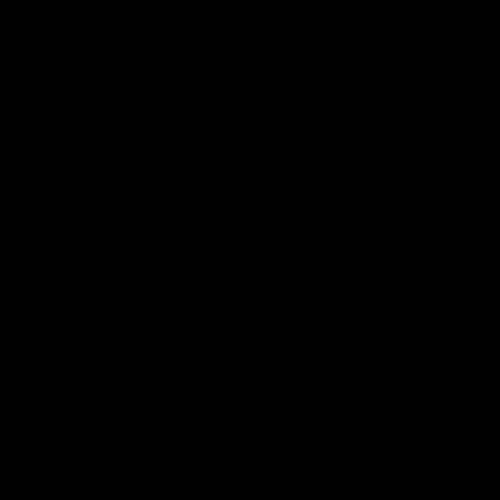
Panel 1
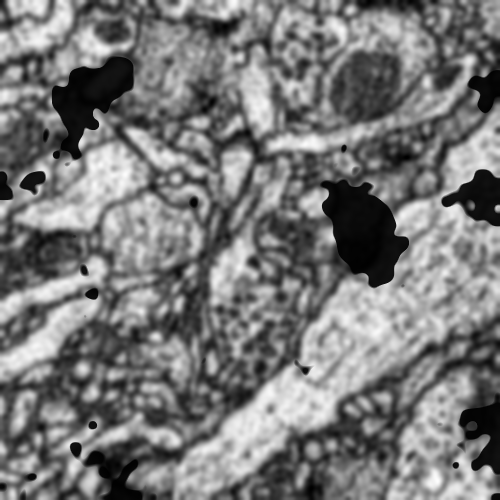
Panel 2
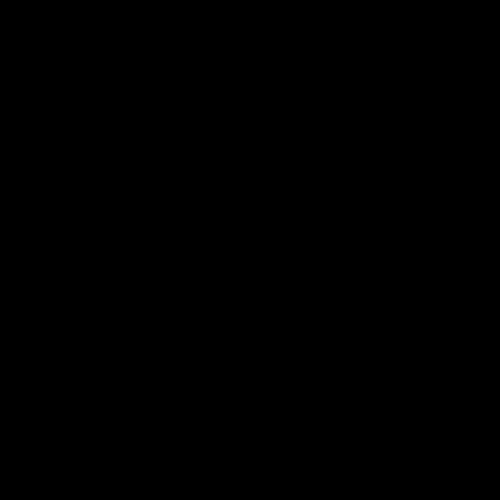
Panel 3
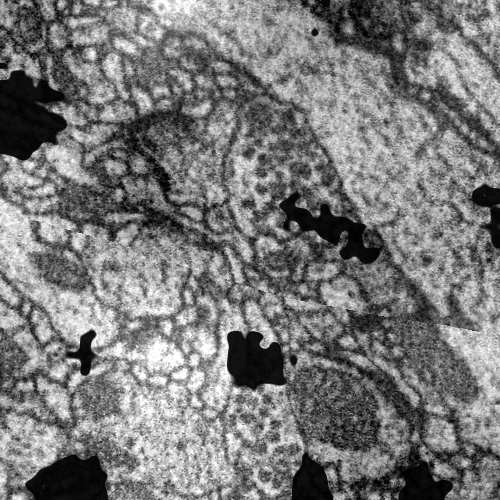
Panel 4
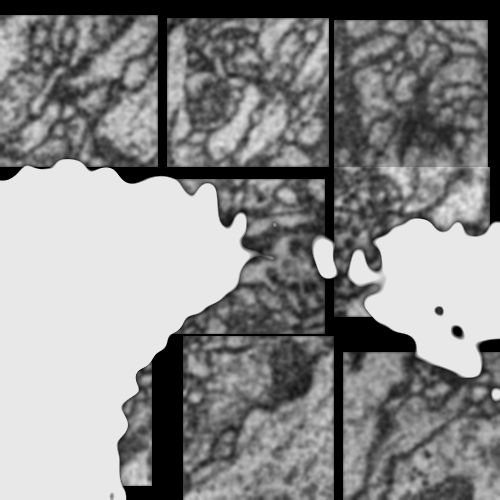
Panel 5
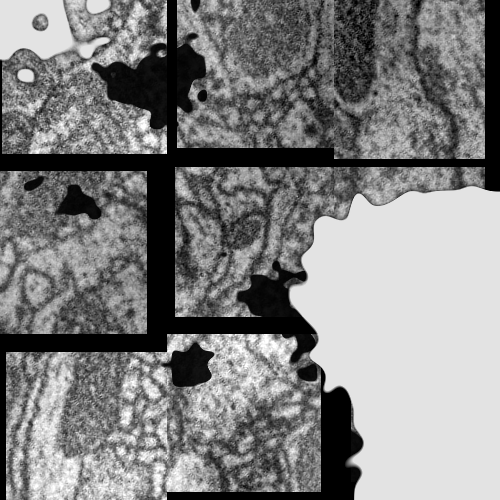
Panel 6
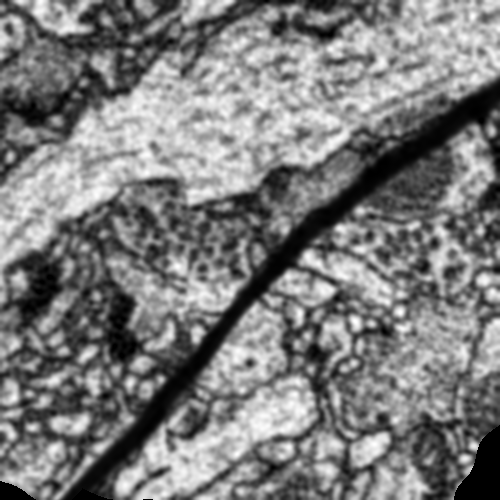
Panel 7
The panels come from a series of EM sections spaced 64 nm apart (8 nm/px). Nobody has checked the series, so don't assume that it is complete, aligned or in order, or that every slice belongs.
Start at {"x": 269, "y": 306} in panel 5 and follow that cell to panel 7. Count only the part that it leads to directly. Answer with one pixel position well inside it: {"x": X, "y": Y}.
{"x": 260, "y": 255}

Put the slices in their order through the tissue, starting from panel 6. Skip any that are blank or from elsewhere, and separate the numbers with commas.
6, 4, 7, 2, 5

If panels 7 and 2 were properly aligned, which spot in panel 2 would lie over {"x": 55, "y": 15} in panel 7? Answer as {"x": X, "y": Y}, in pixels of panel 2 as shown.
{"x": 414, "y": 491}

